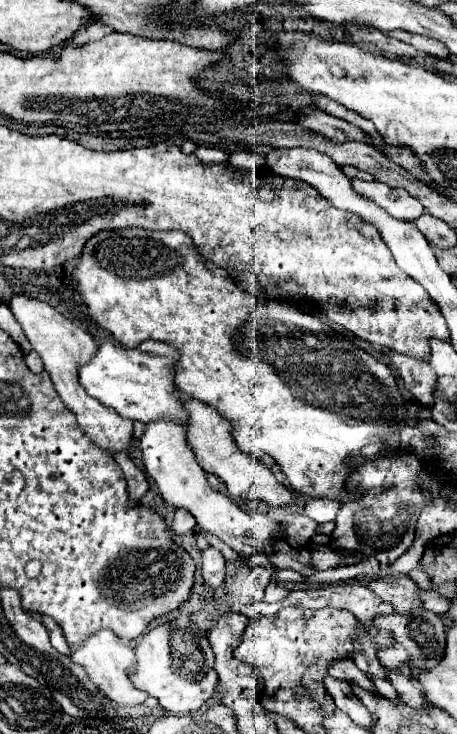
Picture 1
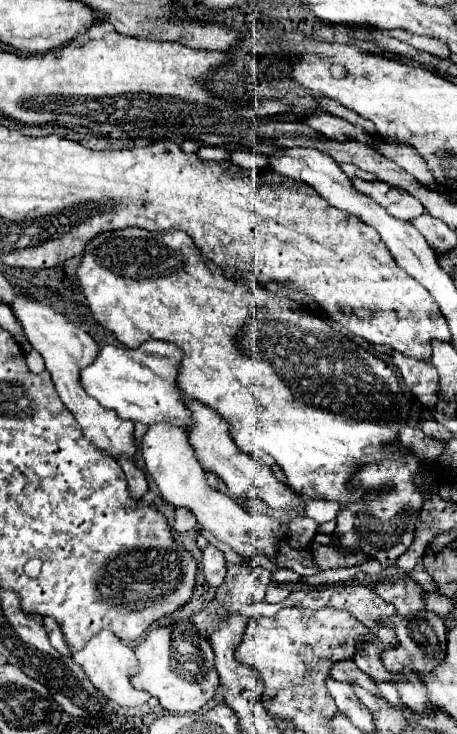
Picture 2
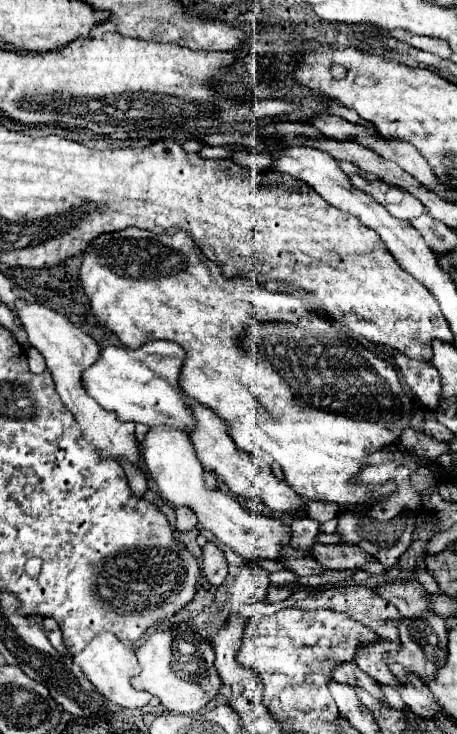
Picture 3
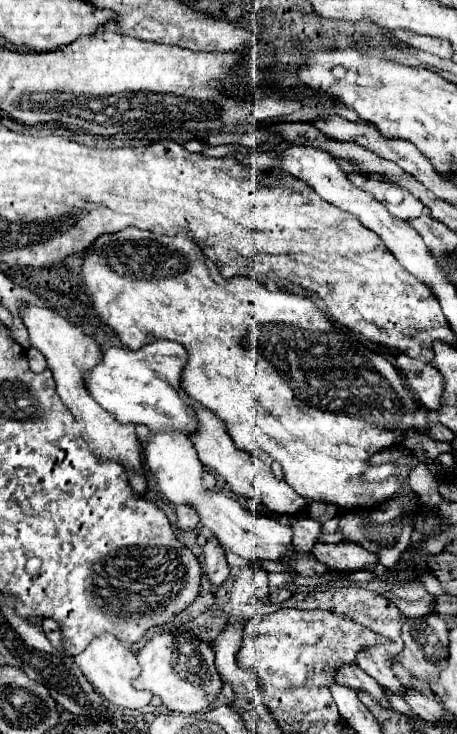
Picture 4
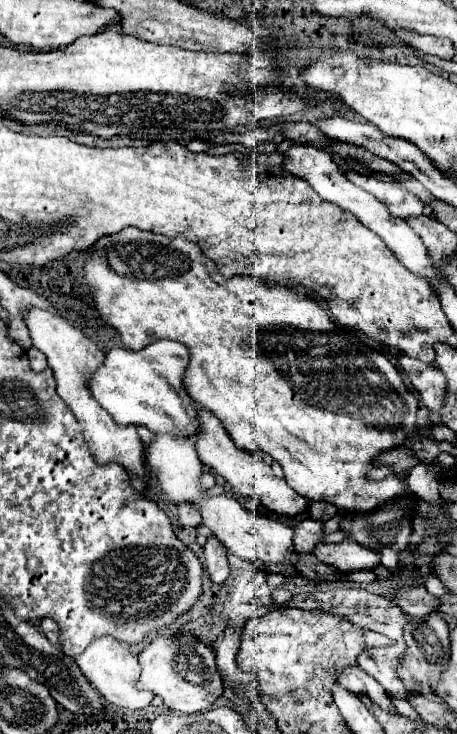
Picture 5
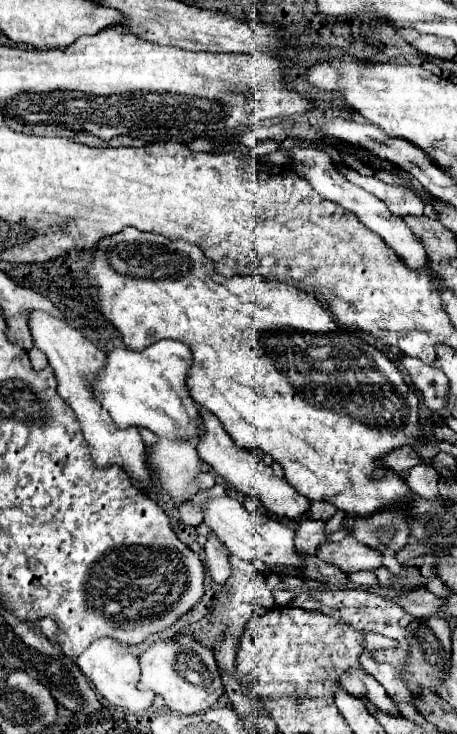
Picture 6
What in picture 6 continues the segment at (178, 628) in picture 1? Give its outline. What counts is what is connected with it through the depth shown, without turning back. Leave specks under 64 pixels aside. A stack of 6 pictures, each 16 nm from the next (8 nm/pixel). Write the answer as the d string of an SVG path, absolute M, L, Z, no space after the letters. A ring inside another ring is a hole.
M164 640L152 644L140 656L142 676L138 682L140 690L154 690L158 696L164 698L170 710L180 714L198 714L212 708L224 694L224 686L220 680L220 672L214 660L212 650L204 648L202 644L194 642L192 650L180 646L178 640Z

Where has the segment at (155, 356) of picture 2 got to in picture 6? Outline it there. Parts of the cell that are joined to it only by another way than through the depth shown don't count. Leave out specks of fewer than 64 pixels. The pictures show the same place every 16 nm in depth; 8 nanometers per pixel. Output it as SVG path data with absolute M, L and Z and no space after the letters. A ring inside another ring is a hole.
M160 340L142 352L128 348L112 350L106 368L94 384L96 400L110 412L118 428L148 428L156 436L170 440L198 440L204 434L200 406L192 400L186 376L192 366L192 350L184 342Z

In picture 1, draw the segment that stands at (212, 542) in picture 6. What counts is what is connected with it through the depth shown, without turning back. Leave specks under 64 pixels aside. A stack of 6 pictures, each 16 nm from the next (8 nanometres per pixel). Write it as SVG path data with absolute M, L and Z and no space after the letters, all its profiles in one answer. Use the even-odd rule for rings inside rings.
M208 546L202 552L202 576L204 576L206 584L212 586L212 588L218 588L224 582L224 576L226 576L226 560L224 560L222 552L218 552L212 546Z

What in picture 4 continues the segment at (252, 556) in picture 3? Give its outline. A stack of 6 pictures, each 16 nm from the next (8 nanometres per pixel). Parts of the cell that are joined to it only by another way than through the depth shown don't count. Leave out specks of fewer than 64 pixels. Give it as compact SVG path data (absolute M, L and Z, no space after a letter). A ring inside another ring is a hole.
M152 432L150 442L144 444L144 458L150 474L158 480L160 492L176 506L190 504L200 514L200 524L210 528L212 534L236 556L248 562L288 562L288 550L292 548L292 528L288 524L278 522L272 514L248 512L240 506L238 500L226 494L212 494L202 486L202 462L194 450L194 442L190 436L178 432Z

